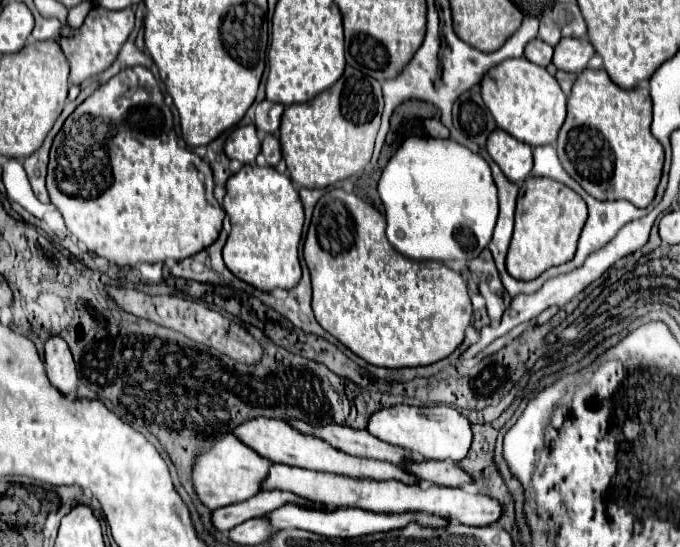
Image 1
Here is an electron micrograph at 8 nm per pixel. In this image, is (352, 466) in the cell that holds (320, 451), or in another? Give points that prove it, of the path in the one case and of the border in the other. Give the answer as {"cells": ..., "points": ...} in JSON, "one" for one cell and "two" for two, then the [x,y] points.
{"cells":"one","points":[[336,461]]}

